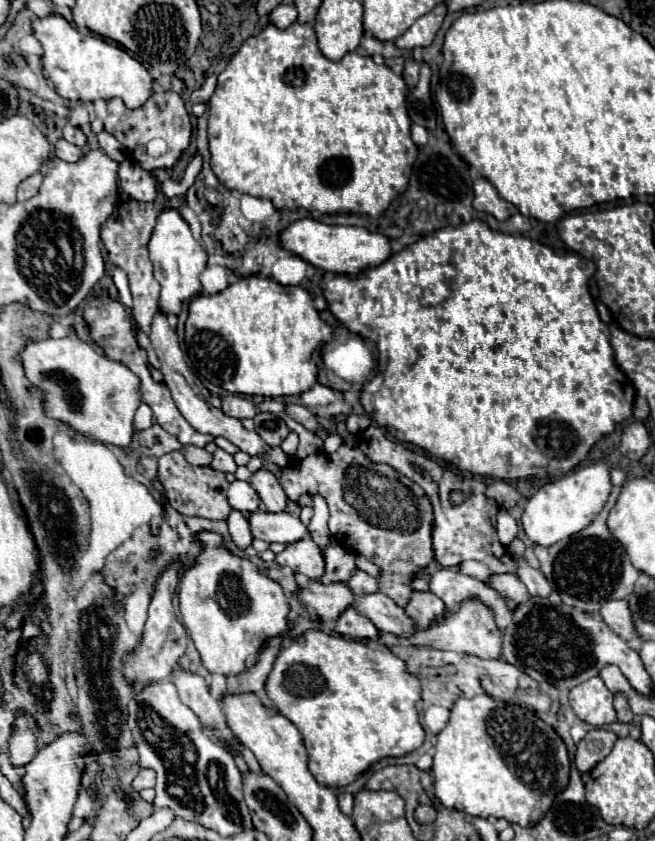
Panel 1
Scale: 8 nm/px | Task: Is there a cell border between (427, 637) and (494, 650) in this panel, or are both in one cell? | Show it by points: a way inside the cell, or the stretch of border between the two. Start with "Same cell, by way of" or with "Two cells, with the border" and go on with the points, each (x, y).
Same cell, by way of (460, 641)

